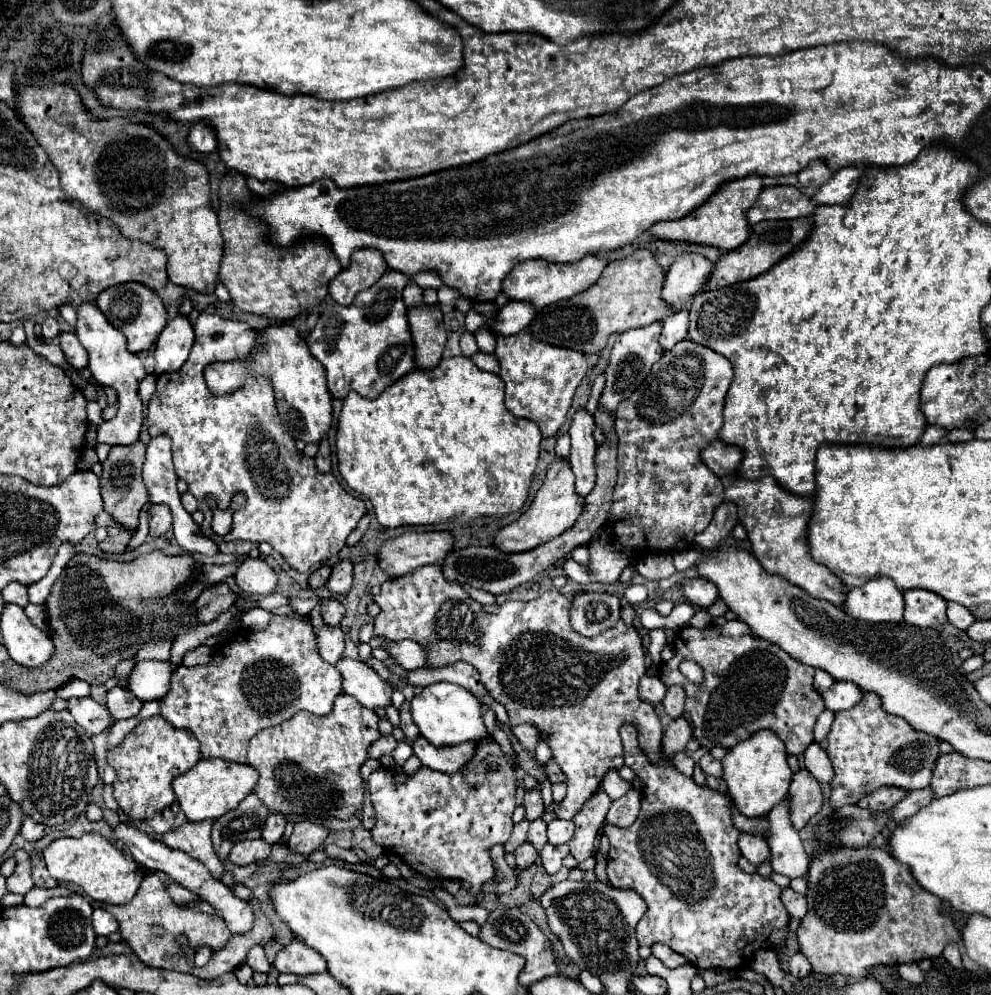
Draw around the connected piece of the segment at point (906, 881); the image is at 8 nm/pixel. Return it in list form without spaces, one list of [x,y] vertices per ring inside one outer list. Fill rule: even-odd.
[[[836,849],[836,851],[820,851],[814,855],[808,873],[808,913],[798,927],[798,943],[800,951],[806,955],[812,973],[820,975],[844,975],[852,979],[864,979],[870,969],[878,965],[900,965],[900,963],[916,963],[922,959],[936,959],[944,953],[944,949],[960,939],[952,919],[942,913],[942,901],[924,891],[908,867],[898,863],[884,849]]]

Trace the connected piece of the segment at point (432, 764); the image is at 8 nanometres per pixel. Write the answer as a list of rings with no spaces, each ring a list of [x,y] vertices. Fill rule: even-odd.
[[[420,735],[412,741],[412,749],[422,765],[444,773],[456,773],[466,761],[470,761],[470,757],[474,755],[476,743],[462,743],[456,747],[432,747]]]

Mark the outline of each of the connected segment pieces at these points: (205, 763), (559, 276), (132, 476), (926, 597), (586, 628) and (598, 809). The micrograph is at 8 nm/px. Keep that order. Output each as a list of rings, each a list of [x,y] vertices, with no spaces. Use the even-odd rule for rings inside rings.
[[[200,759],[188,773],[174,779],[174,793],[180,809],[188,821],[218,819],[226,811],[234,809],[248,793],[252,793],[258,781],[258,771],[250,765],[228,763],[224,759]]]
[[[586,255],[584,259],[576,263],[548,263],[544,259],[528,259],[518,263],[510,275],[504,281],[502,291],[516,301],[530,301],[536,307],[544,307],[548,303],[556,303],[560,299],[568,299],[584,289],[588,289],[592,283],[598,281],[604,267],[608,265],[608,259],[602,259],[598,255]]]
[[[142,441],[132,443],[132,445],[112,447],[108,453],[108,459],[102,463],[104,471],[100,475],[104,509],[116,519],[116,523],[120,523],[132,531],[138,527],[140,509],[148,503],[148,487],[144,487],[144,479],[140,475],[142,465],[144,465],[144,451],[146,451],[146,443],[142,443]]]
[[[908,589],[904,591],[904,621],[938,629],[946,623],[946,601],[926,589]]]
[[[580,593],[572,601],[570,623],[584,637],[596,637],[620,621],[620,599],[608,593]]]
[[[596,791],[596,795],[592,795],[588,803],[584,803],[582,811],[574,815],[572,821],[576,825],[576,831],[574,831],[574,837],[568,841],[568,845],[570,845],[570,855],[576,861],[584,861],[592,857],[598,827],[604,821],[610,809],[610,803],[612,799],[604,791]]]

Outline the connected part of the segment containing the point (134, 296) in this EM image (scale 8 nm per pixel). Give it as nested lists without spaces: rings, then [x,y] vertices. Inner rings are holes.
[[[120,283],[120,285],[108,287],[98,295],[96,303],[100,311],[106,315],[106,319],[126,335],[128,349],[132,353],[150,349],[168,321],[168,313],[162,299],[150,287],[144,287],[144,283]]]

